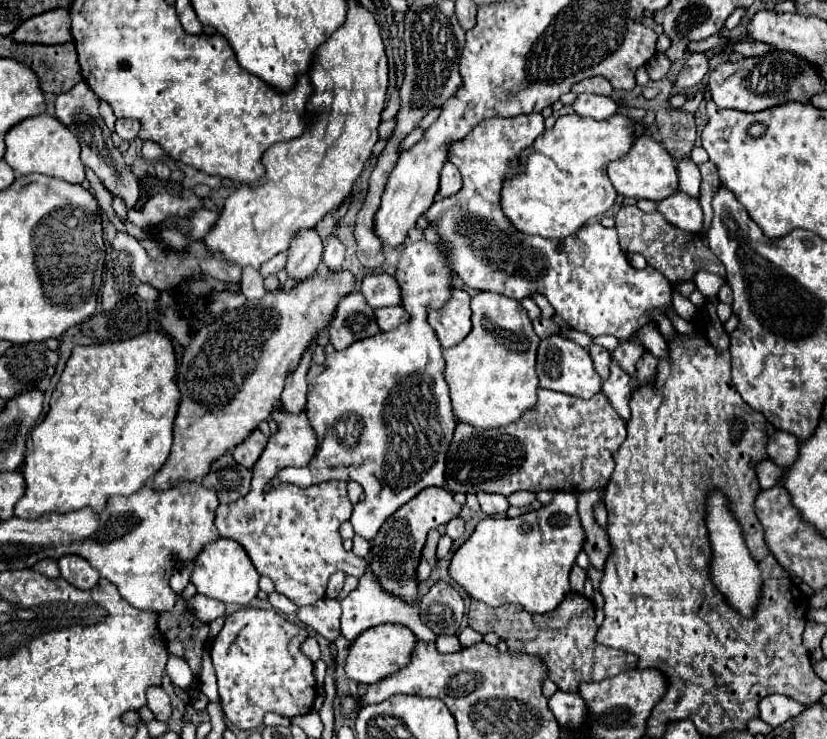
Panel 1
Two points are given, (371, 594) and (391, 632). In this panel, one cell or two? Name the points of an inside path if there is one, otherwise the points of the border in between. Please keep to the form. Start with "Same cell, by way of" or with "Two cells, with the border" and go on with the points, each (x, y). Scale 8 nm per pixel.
Two cells, with the border (349, 646), (354, 644), (364, 632), (383, 623), (405, 625), (405, 627), (408, 627), (415, 633), (418, 640)

